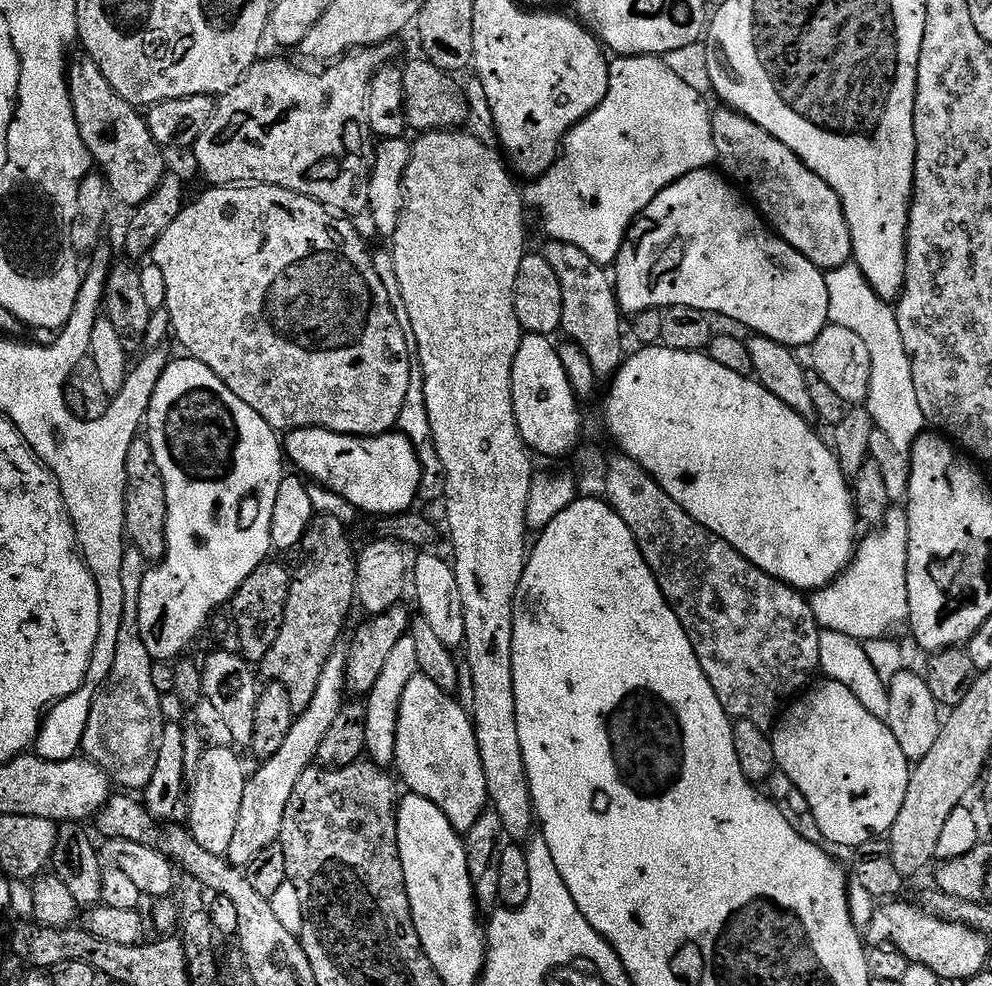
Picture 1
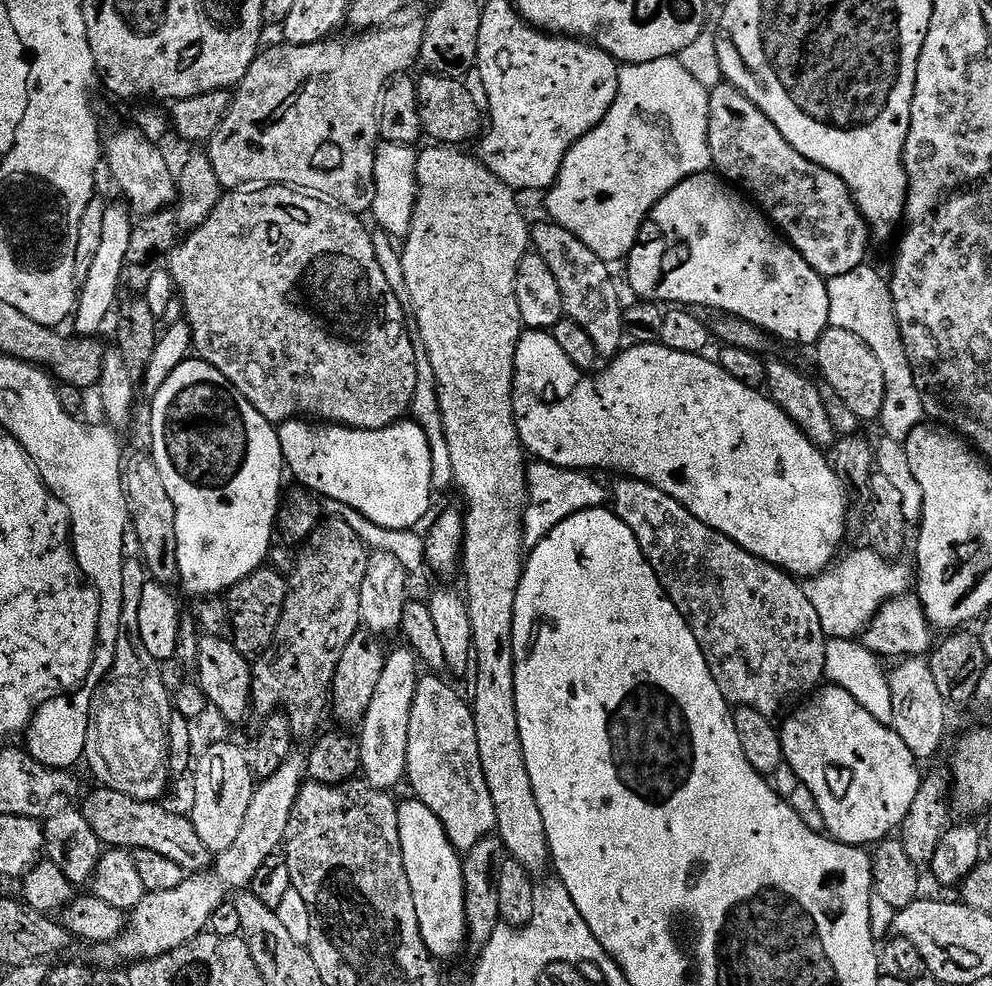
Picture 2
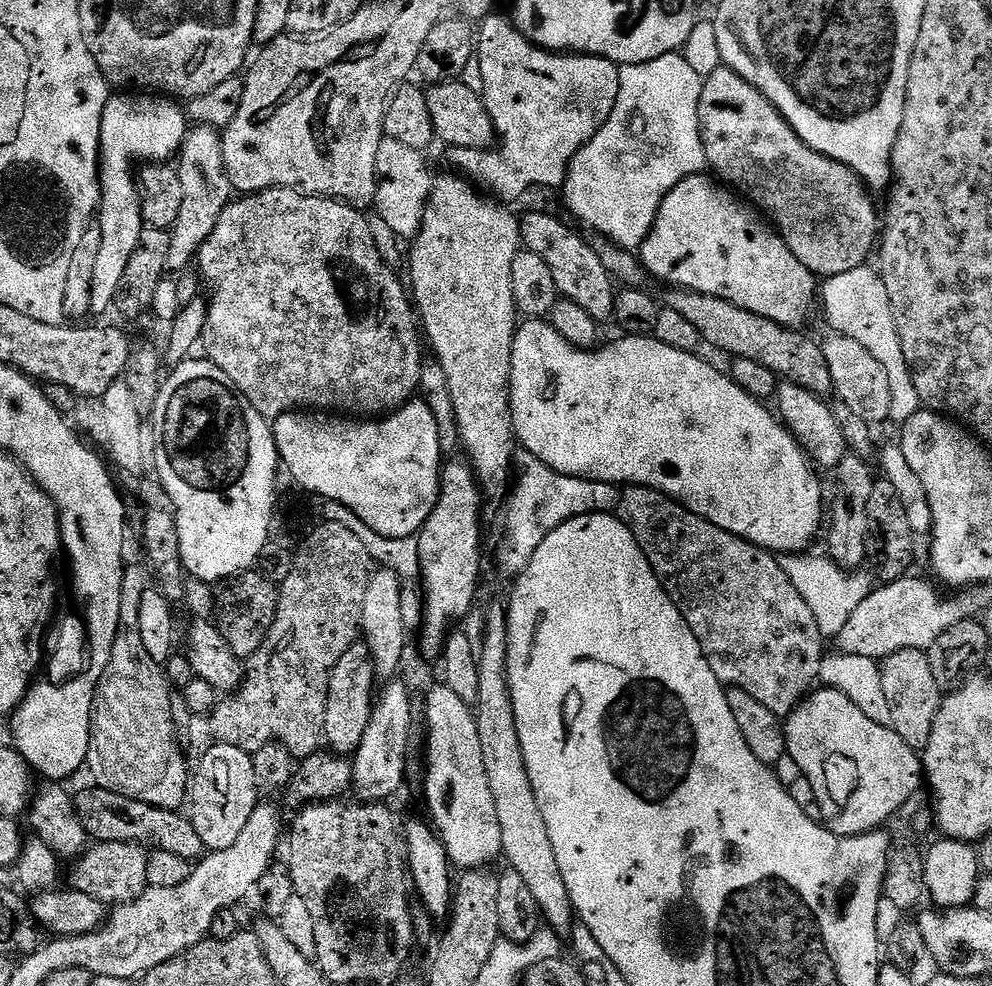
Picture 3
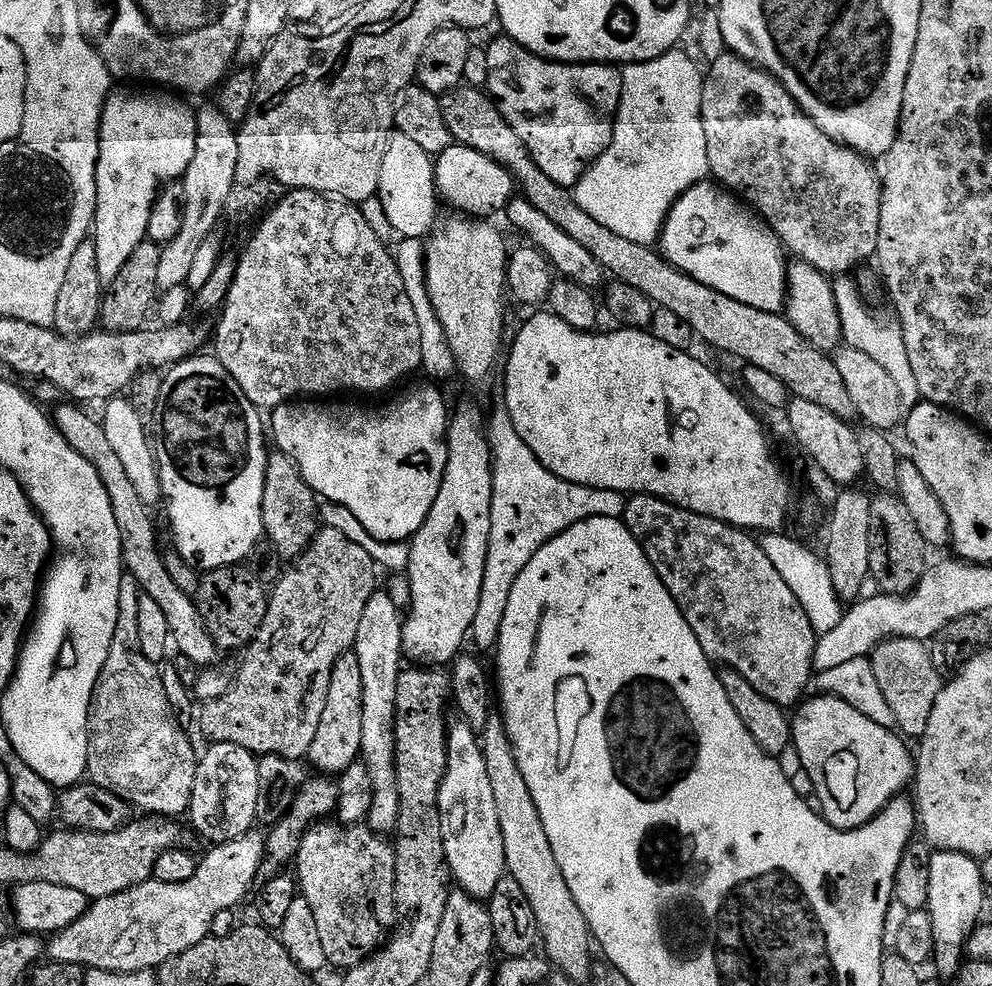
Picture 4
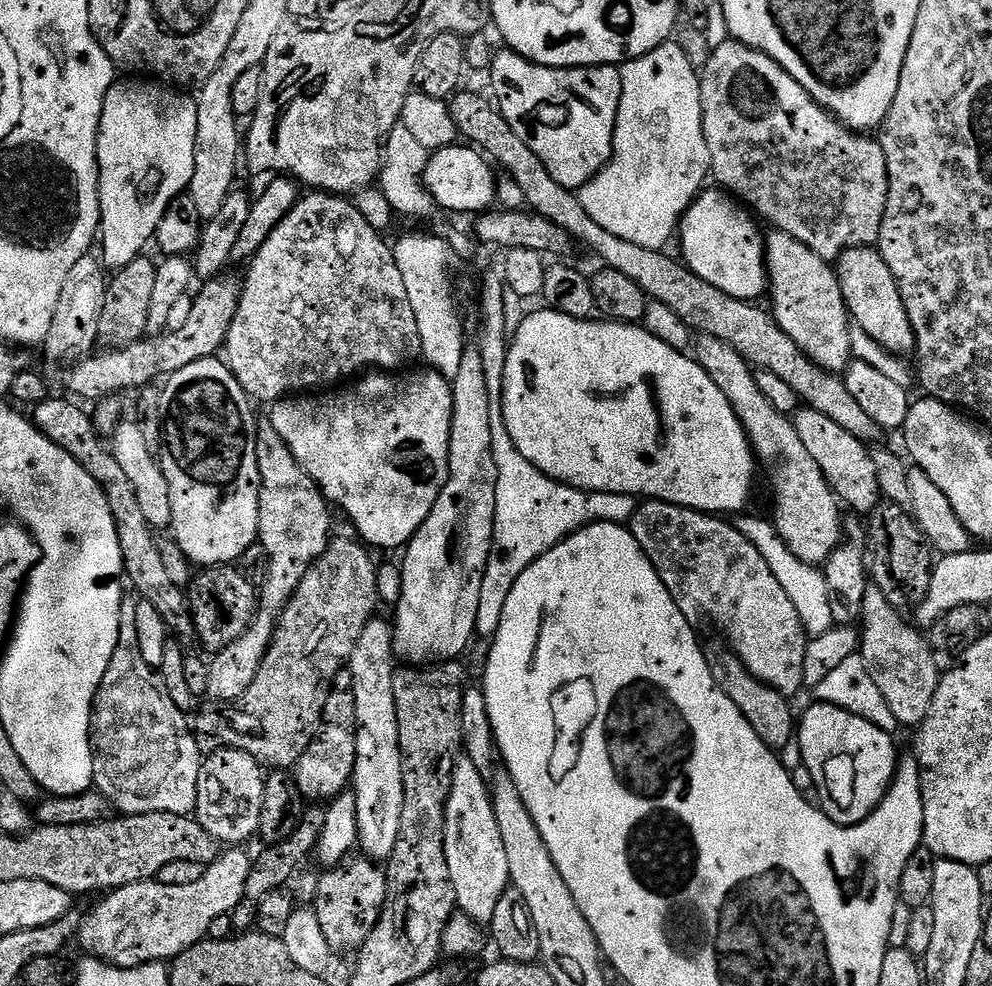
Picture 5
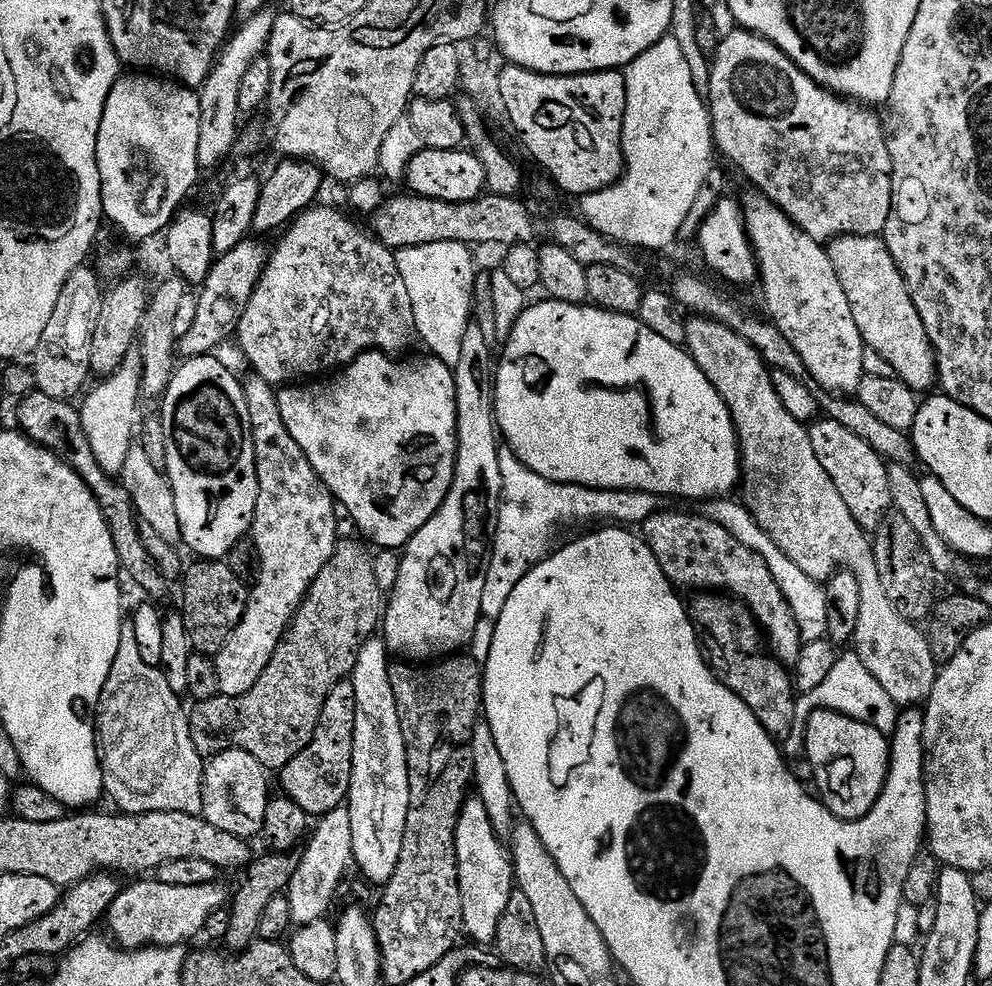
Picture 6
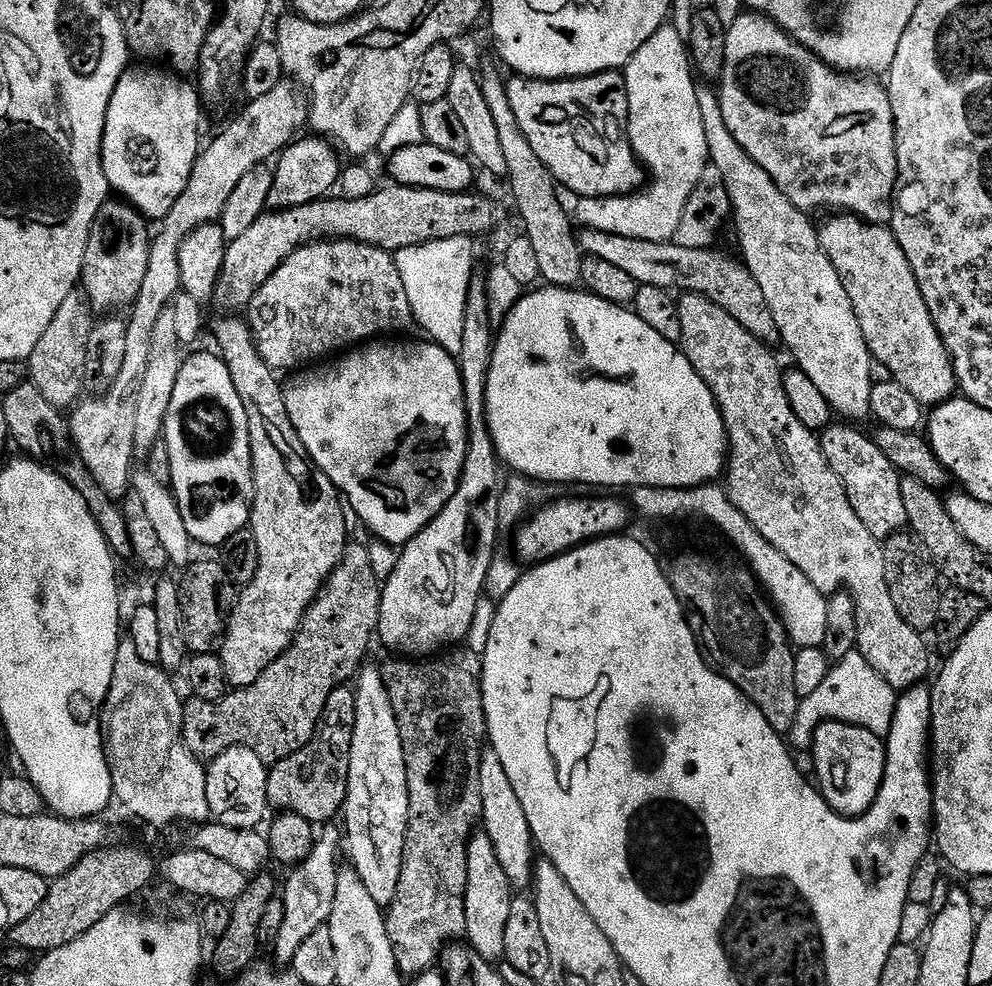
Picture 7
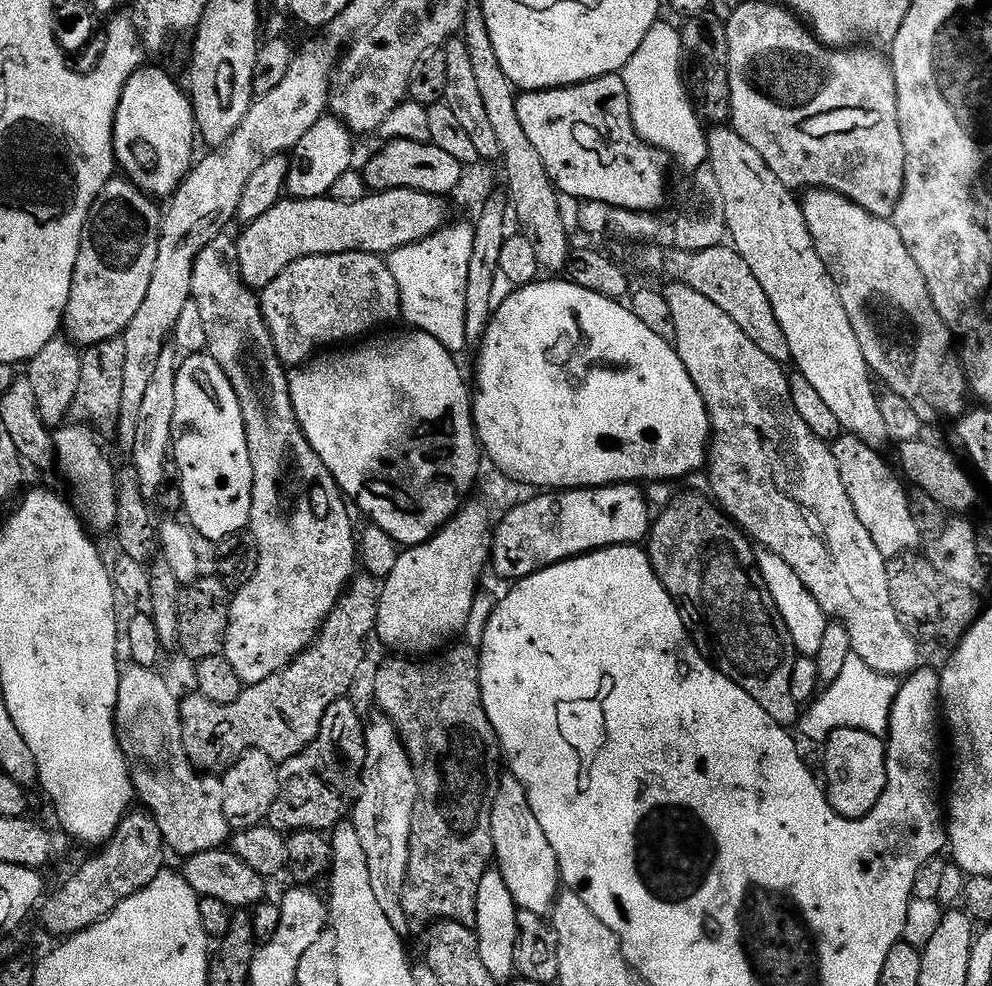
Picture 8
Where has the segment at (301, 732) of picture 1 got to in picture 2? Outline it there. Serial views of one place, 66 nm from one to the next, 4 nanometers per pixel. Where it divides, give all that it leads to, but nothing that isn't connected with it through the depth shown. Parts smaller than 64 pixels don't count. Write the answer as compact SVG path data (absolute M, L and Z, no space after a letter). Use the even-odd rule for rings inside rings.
M292 754L282 762L280 769L265 775L265 780L255 785L250 810L246 810L246 822L242 822L242 831L238 833L234 846L219 853L210 870L189 875L174 890L141 895L135 908L131 909L123 930L113 940L91 949L93 958L104 968L116 968L119 964L124 966L129 962L161 956L201 935L209 927L208 919L223 902L224 895L247 889L262 862L266 862L266 858L283 845L292 807L305 776L306 760L298 754Z

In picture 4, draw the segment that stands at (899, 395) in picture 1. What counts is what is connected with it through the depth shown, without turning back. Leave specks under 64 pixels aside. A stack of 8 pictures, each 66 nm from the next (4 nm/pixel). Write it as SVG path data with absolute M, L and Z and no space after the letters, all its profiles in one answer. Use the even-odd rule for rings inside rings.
M852 278L837 279L832 286L842 322L840 335L843 343L854 350L862 350L862 354L868 355L869 358L874 358L874 362L878 362L878 366L882 366L882 370L886 370L886 374L890 374L894 386L898 386L900 401L904 404L905 409L911 410L915 404L921 403L921 399L918 381L914 379L914 370L910 366L910 358L906 354L904 335L898 331L897 325L891 319L889 319L890 321L883 320L864 301L863 294L865 295L865 293L862 291L861 285L855 279L852 279L853 281L848 279Z

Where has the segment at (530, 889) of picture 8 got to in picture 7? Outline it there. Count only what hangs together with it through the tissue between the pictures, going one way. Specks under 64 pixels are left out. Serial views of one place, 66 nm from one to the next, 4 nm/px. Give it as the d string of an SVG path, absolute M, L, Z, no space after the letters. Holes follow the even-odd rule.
M490 746L485 747L480 759L482 774L482 831L490 838L494 846L494 854L498 854L498 862L502 862L502 870L506 870L506 878L513 889L524 890L534 880L534 839L530 830L530 822L526 820L526 810L522 810L522 802L510 786L510 778L506 778L506 766L502 766L502 758Z

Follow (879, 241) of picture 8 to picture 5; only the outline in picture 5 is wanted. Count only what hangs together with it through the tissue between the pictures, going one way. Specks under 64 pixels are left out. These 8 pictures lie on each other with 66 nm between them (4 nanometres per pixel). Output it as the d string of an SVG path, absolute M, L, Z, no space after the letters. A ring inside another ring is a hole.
M847 248L834 264L836 277L840 279L840 289L848 307L848 315L855 325L881 344L886 351L897 354L915 353L916 335L910 324L910 314L906 314L906 306L902 302L902 294L898 294L898 282L894 274L890 274L890 266L882 258L882 254L875 248Z

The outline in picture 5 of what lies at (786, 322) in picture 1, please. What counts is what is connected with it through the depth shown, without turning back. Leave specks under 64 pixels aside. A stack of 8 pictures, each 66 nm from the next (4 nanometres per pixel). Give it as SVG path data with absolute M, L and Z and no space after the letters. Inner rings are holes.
M723 190L708 191L701 191L680 221L678 241L684 251L683 263L698 278L710 282L710 286L730 294L730 298L759 301L759 296L770 288L765 233L760 233L761 225L741 201Z

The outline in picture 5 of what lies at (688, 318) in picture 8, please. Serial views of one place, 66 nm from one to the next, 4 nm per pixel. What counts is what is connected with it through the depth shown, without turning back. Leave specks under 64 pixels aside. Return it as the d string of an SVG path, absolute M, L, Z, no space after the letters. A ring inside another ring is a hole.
M701 335L694 344L694 359L697 364L702 366L702 370L706 370L706 374L710 374L714 386L718 386L718 390L722 390L722 394L726 394L734 414L740 420L741 426L744 427L748 442L762 469L762 476L768 479L768 488L772 491L770 519L775 524L782 542L786 542L786 546L790 546L794 555L802 558L807 564L823 566L830 558L832 551L842 543L844 536L844 520L842 515L840 516L842 505L837 500L832 487L828 485L828 480L822 474L822 470L818 470L818 462L814 462L814 458L810 455L810 450L806 450L802 438L798 438L795 423L778 410L774 410L769 399L758 388L756 372L752 365L742 358L742 354L738 354L738 350L734 350L734 346L713 336ZM869 587L862 613L862 639L858 654L870 670L870 678L882 690L882 698L890 702L890 711L900 726L918 726L930 714L930 702L940 685L938 667L931 643L911 623L899 616L897 605L892 604L878 587Z

